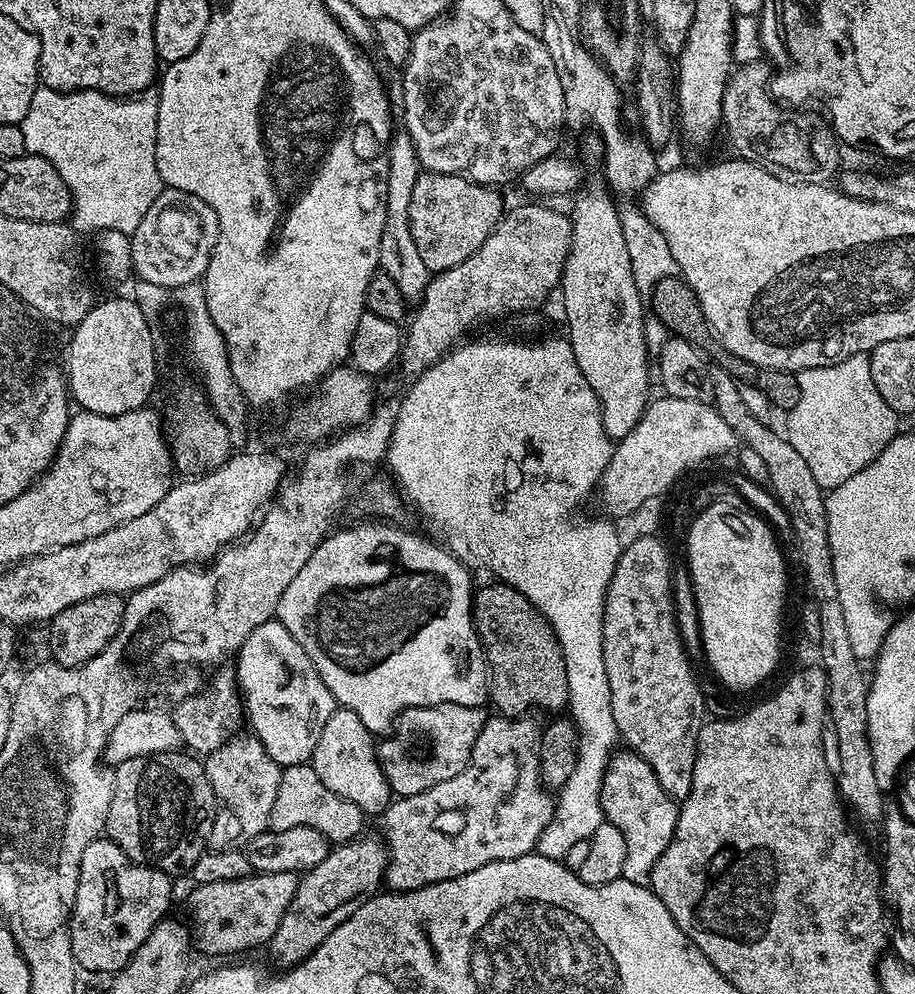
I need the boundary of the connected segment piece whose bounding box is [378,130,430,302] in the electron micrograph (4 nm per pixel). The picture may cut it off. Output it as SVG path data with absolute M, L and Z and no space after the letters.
M400 130L388 141L388 177L386 178L386 223L382 225L382 243L378 246L379 271L390 274L402 292L402 298L419 302L430 279L426 262L418 255L414 234L410 234L410 197L414 194L414 182L421 174L420 159L414 150L414 142L407 132Z

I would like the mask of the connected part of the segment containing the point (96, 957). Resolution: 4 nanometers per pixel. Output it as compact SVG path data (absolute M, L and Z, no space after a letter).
M113 840L90 842L82 854L78 894L74 898L68 933L77 965L88 972L115 974L150 938L160 920L169 915L173 877L145 864L135 864Z

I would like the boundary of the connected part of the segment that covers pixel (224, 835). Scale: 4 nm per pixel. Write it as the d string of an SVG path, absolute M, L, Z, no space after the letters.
M237 734L221 748L207 753L202 763L216 795L216 817L210 830L208 848L240 848L258 834L269 831L270 810L278 795L280 764L266 754L266 746L255 734Z

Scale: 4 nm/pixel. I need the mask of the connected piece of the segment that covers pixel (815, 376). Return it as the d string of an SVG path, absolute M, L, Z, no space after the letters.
M867 353L828 367L812 367L795 377L799 400L787 413L785 439L805 459L820 488L837 488L868 466L898 434L899 413L891 410L874 386Z

